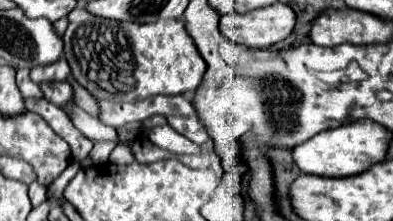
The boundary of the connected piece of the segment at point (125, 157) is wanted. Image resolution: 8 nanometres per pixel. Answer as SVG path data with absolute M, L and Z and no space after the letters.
M117 145L111 153L111 163L115 163L115 165L129 165L133 161L135 159L131 157L131 149L127 149L127 145Z

